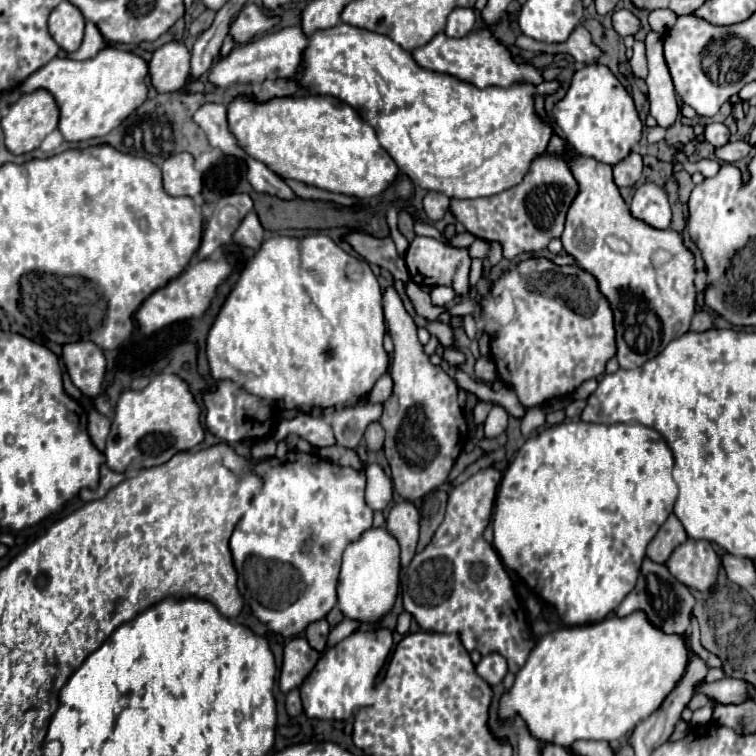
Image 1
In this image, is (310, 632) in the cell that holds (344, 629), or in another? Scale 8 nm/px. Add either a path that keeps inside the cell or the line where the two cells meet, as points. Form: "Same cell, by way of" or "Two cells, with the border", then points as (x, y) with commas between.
Two cells, with the border (323, 651), (328, 641), (330, 629)

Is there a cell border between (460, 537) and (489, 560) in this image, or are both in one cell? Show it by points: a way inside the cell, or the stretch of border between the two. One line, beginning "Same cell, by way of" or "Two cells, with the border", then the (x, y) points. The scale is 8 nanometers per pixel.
Same cell, by way of (465, 553)

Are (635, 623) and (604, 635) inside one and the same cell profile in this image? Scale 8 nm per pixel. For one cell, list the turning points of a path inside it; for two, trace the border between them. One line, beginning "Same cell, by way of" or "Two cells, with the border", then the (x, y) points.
Same cell, by way of (617, 642)

